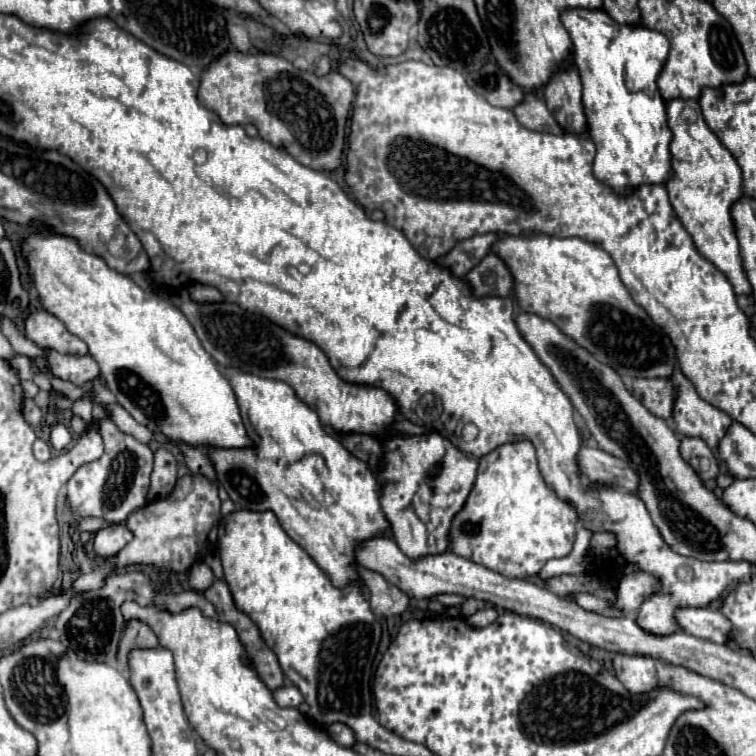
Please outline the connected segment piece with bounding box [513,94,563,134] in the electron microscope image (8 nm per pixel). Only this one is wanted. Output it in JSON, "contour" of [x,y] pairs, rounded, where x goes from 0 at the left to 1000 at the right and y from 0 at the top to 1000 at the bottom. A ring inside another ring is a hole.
{"contour":[[[702,124],[694,127],[692,138],[679,143],[679,151],[684,153],[684,159],[697,167],[700,172],[708,175],[729,175],[729,177],[745,177],[745,169],[737,164],[737,159],[731,156],[731,151],[724,146],[724,140],[718,138],[716,130],[708,130]]]}

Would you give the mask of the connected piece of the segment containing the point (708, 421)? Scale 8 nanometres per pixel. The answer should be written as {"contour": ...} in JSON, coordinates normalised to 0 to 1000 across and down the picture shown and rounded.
{"contour":[[[893,492],[888,505],[898,513],[890,540],[896,569],[906,577],[925,577],[935,585],[940,595],[948,595],[954,579],[962,574],[970,556],[959,545],[927,529],[917,508],[901,492]]]}

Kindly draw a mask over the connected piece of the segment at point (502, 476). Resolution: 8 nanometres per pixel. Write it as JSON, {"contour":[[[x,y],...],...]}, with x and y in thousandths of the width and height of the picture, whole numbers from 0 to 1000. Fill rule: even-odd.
{"contour":[[[700,582],[655,593],[636,606],[628,643],[597,693],[597,728],[671,765],[710,762],[724,741],[758,728],[763,677],[718,635]]]}

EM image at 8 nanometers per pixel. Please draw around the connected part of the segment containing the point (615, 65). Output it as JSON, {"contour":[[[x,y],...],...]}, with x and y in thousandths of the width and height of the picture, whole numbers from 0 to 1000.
{"contour":[[[795,11],[745,13],[742,26],[758,56],[758,79],[771,111],[771,143],[776,153],[776,169],[782,185],[790,193],[790,206],[784,220],[787,233],[819,257],[835,254],[848,243],[880,241],[888,233],[888,204],[885,204],[888,172],[882,167],[880,132],[874,130],[866,106],[885,69],[882,48],[858,40],[851,32],[819,32],[808,21],[803,21],[803,16],[798,16]]]}

